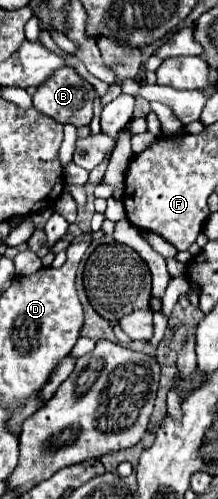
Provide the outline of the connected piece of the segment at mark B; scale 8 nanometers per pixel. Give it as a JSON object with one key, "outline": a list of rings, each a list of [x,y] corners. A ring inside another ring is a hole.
{"outline":[[[60,68],[44,86],[36,88],[32,96],[34,108],[54,118],[60,124],[84,126],[92,120],[92,102],[96,98],[94,88],[84,82],[74,70]]]}

